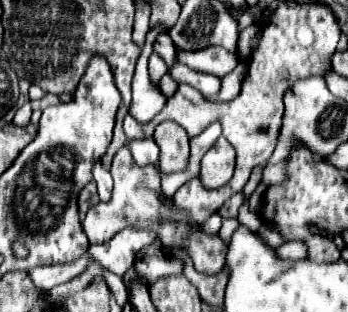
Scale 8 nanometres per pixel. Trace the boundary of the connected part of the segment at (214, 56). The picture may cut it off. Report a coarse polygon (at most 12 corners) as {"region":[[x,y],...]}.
{"region":[[210,47],[178,53],[178,61],[216,77],[238,65],[234,53]]}

